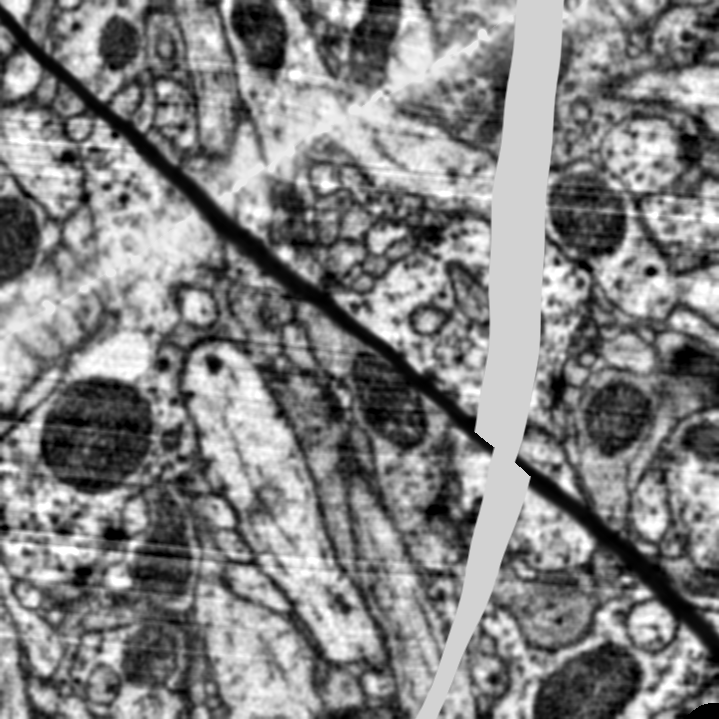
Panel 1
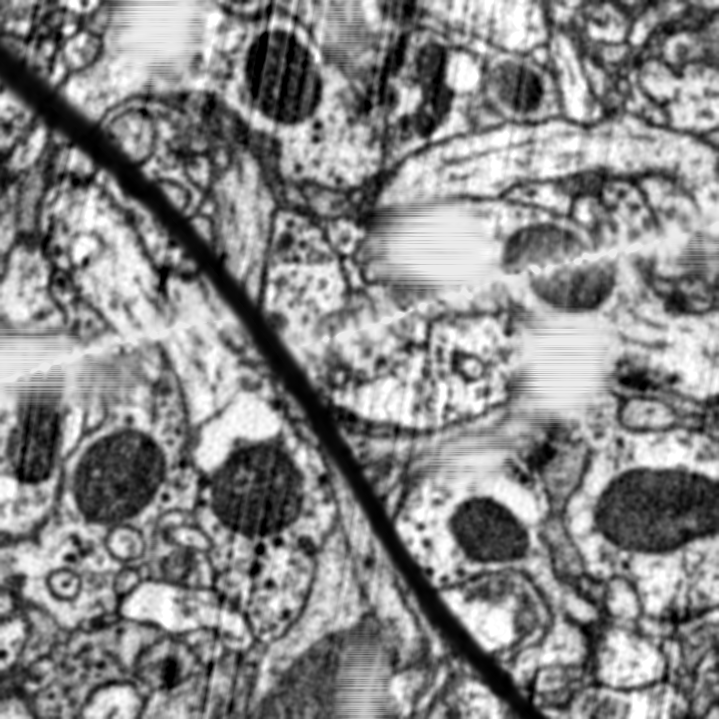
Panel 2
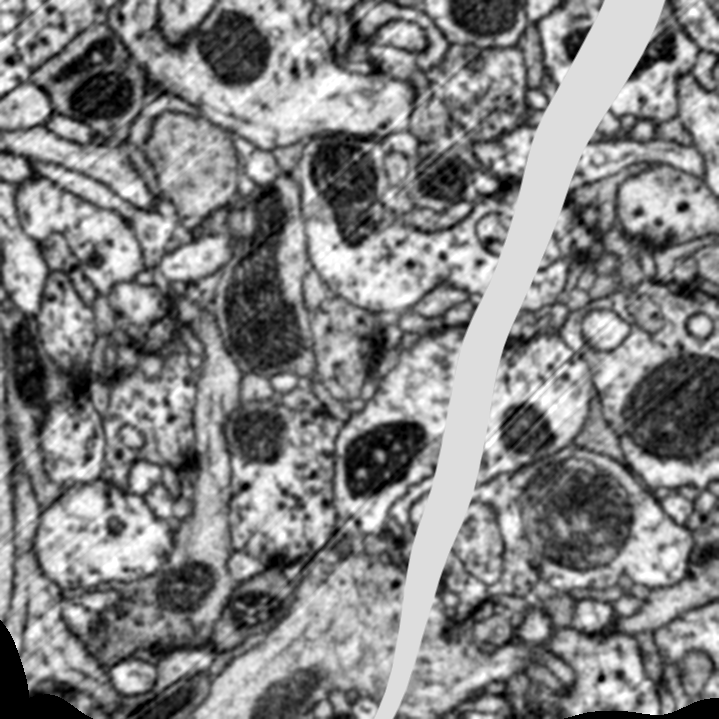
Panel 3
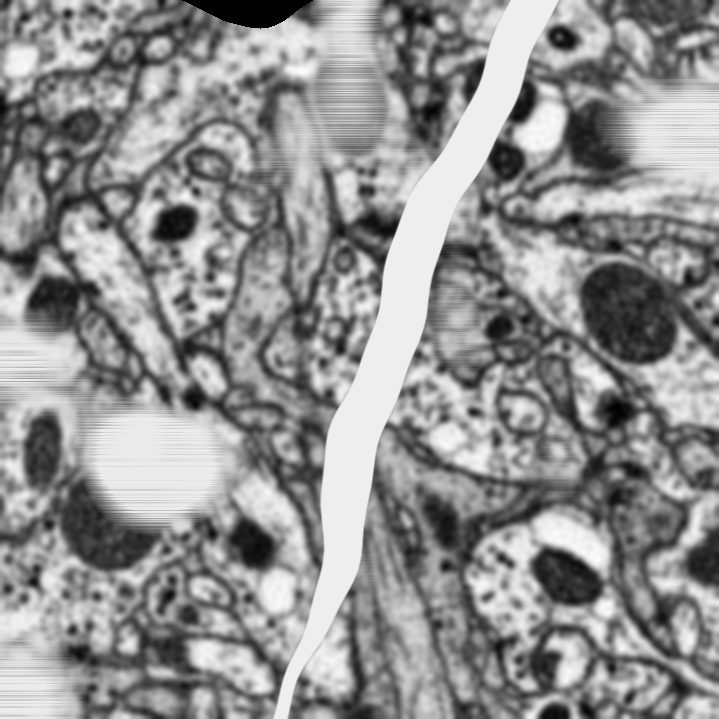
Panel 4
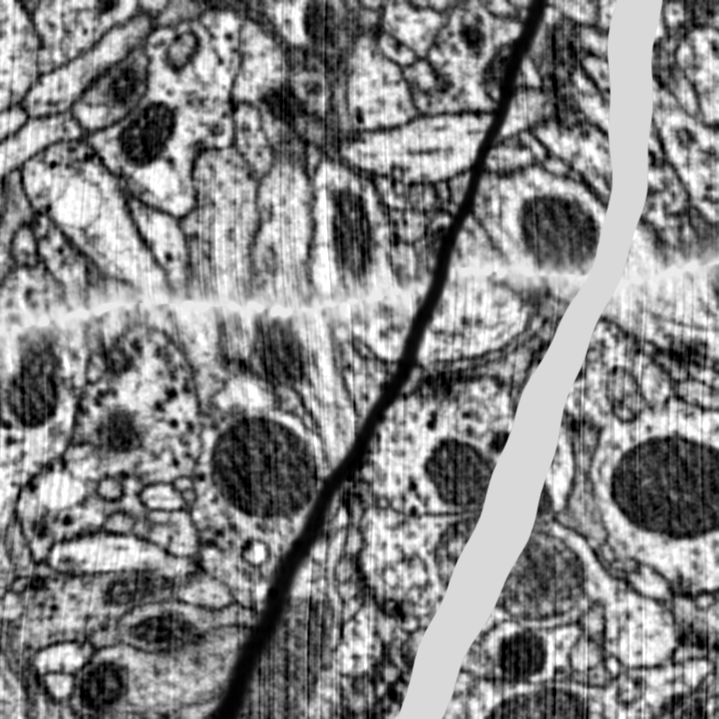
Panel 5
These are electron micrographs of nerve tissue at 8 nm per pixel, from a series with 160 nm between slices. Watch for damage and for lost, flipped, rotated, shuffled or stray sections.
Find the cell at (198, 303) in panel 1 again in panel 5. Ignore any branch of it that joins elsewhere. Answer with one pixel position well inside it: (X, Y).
(166, 240)

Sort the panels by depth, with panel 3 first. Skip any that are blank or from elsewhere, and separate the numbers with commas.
3, 5, 2, 4, 1

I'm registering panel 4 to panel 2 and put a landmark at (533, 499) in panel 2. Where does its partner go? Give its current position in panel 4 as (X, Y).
(601, 544)

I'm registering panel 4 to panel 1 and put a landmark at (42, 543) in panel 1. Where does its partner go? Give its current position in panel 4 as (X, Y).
(48, 611)

